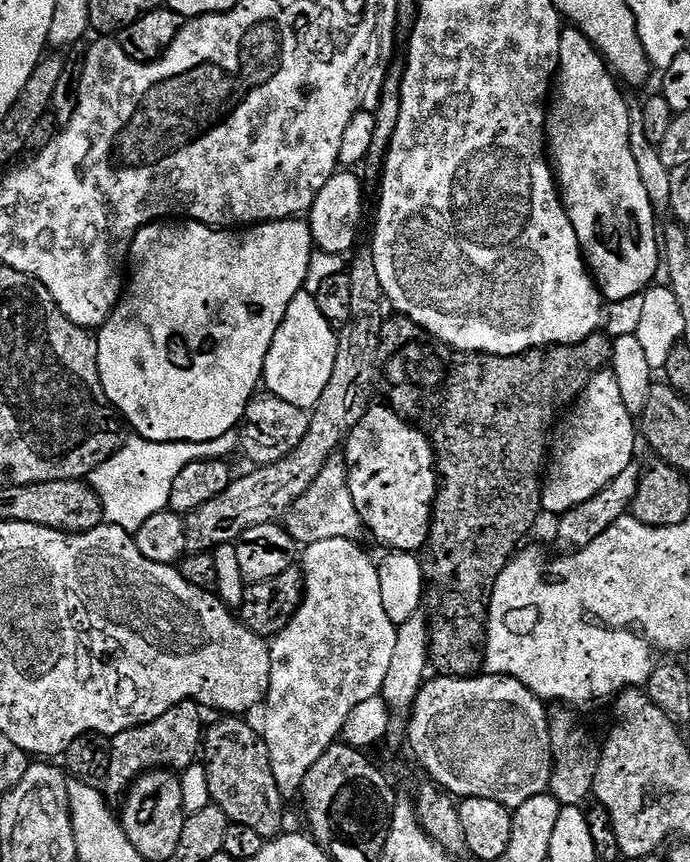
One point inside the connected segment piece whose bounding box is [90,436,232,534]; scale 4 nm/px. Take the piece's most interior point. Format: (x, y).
(134, 484)

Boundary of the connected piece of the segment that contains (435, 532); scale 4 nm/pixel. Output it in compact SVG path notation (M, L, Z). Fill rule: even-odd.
M597 330L592 336L588 336L577 344L550 344L546 348L532 348L529 352L519 352L513 356L487 356L484 352L458 352L448 344L440 348L419 348L419 346L417 348L388 348L383 353L388 360L388 369L384 368L382 372L382 380L388 383L387 403L409 421L423 425L430 433L432 447L436 450L436 463L440 477L436 490L436 506L432 512L432 530L428 535L426 552L432 555L431 579L433 576L437 586L444 591L440 613L437 614L436 621L433 619L430 624L430 664L439 675L467 678L477 675L484 668L484 649L488 647L488 607L492 601L494 586L502 570L506 570L513 556L517 555L524 535L535 526L536 519L542 516L542 477L546 472L550 437L558 423L558 417L586 390L590 378L594 374L605 371L606 365L612 359L612 345L613 341L603 331ZM416 400L420 400L424 408L416 408Z

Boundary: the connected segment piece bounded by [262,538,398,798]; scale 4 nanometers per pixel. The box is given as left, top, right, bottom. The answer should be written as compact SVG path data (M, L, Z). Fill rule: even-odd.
M326 538L326 542L314 542L307 545L302 552L302 571L304 573L304 601L300 604L300 609L294 614L294 618L284 629L279 632L271 641L272 665L270 666L270 686L266 697L266 709L268 713L264 716L264 728L262 735L270 750L270 766L274 770L274 782L278 782L278 790L286 798L292 798L292 795L299 793L304 787L306 774L310 774L310 766L330 750L332 744L341 739L346 718L366 698L374 698L381 695L384 691L386 682L386 670L390 670L390 658L394 658L394 642L396 641L396 629L398 625L390 622L386 618L386 609L382 607L382 582L380 581L380 570L377 561L371 560L366 553L360 549L361 545L355 540L346 538Z

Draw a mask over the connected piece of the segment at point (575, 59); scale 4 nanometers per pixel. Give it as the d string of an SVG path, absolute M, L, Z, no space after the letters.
M565 27L560 37L560 71L556 74L554 91L546 108L546 140L554 157L554 176L564 211L574 226L574 234L578 234L580 250L603 299L608 302L641 295L655 281L652 279L656 271L662 268L658 228L656 232L658 213L652 208L646 186L642 186L642 174L638 174L638 166L630 150L632 112L619 87L621 85L610 71L608 61L580 33L579 28Z

